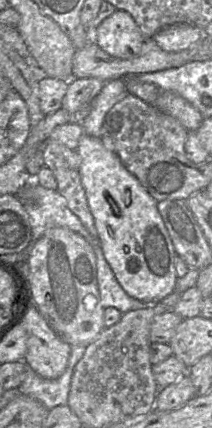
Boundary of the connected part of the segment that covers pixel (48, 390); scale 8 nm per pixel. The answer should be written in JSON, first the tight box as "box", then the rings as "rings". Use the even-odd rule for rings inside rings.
{"box":[18,346,87,410],"rings":[[[71,346],[67,367],[56,379],[43,378],[26,364],[26,377],[18,387],[20,392],[40,401],[48,410],[58,405],[67,405],[75,365],[83,357],[87,346]]]}

